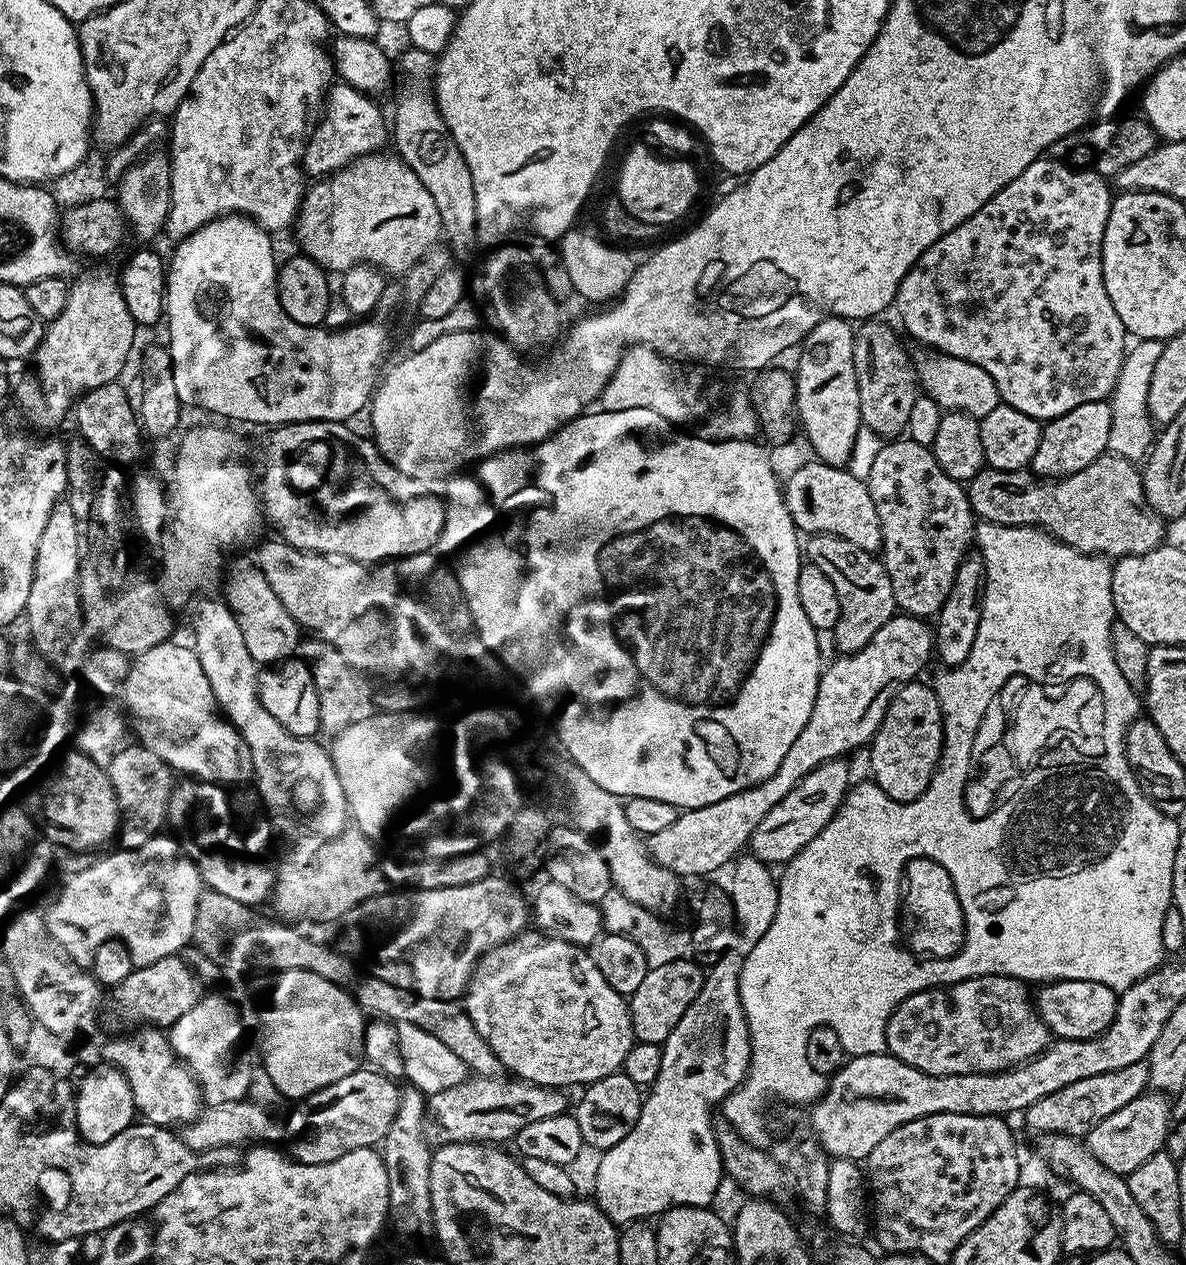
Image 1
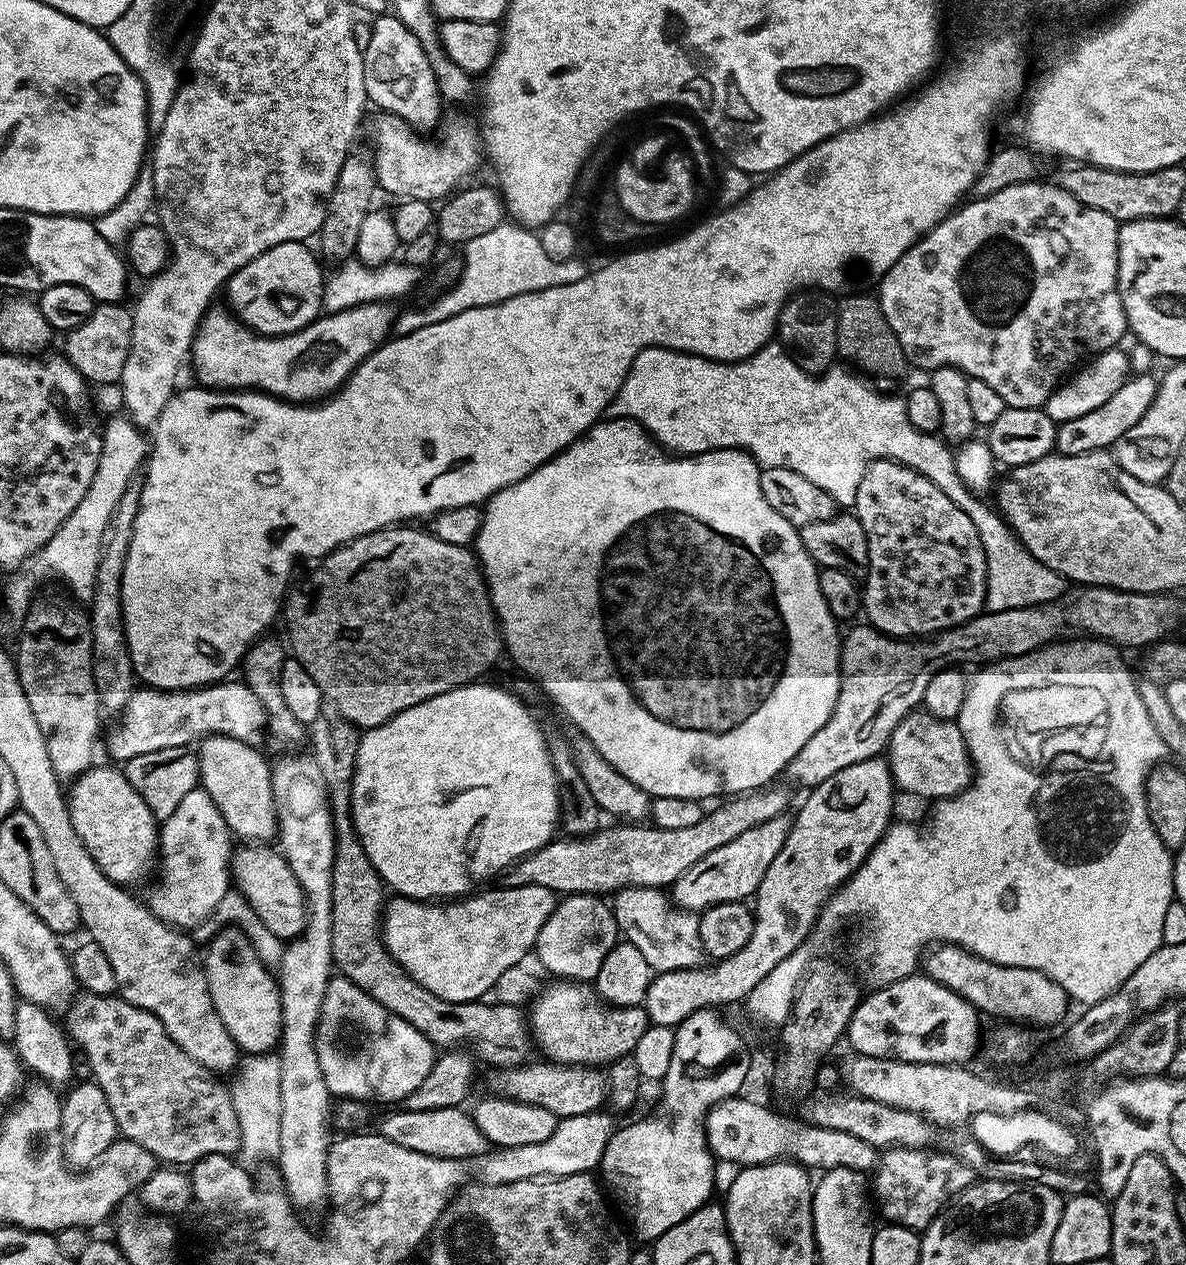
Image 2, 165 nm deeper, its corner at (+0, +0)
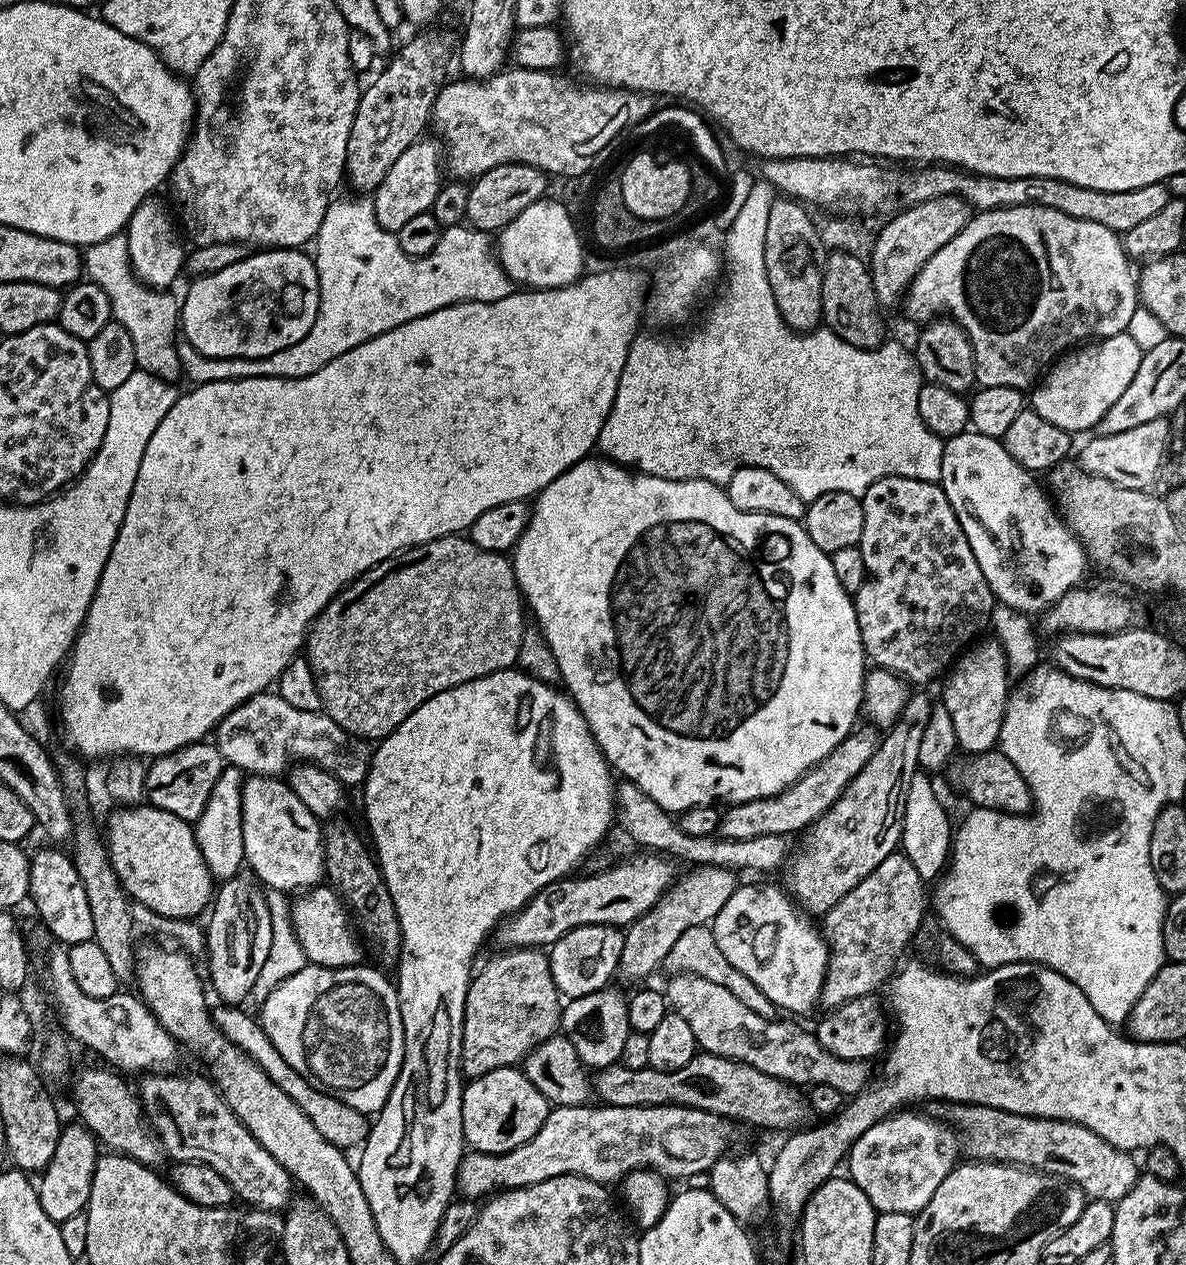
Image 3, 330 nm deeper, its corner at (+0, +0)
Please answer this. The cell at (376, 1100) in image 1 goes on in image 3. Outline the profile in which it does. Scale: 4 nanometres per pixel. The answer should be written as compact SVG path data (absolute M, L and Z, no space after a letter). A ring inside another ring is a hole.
M509 948L497 953L479 965L466 990L460 1066L468 1078L519 1065L541 1040L557 1035L560 1028L562 997L550 974L547 951Z

